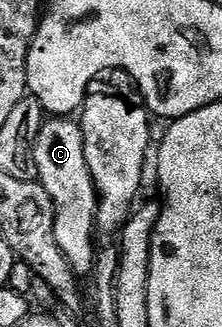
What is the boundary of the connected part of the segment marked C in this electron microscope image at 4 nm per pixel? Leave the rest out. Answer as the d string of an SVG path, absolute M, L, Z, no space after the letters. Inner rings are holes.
M70 117L47 118L38 134L34 156L38 182L46 190L48 197L52 197L56 245L60 245L60 253L68 257L68 265L72 265L75 275L93 276L96 262L94 231L96 232L98 217L98 190L94 187L94 178L88 169L88 157L84 157L81 126Z

